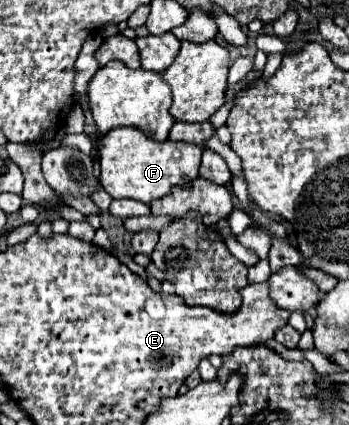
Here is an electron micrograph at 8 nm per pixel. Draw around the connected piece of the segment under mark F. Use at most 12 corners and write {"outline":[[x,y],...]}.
{"outline":[[134,127],[100,137],[112,199],[150,203],[198,177],[200,147]]}

